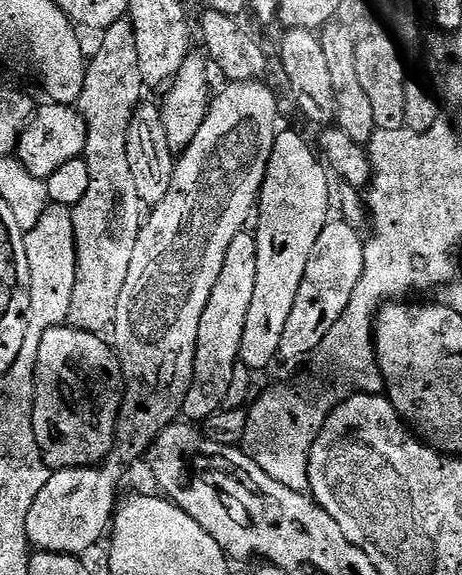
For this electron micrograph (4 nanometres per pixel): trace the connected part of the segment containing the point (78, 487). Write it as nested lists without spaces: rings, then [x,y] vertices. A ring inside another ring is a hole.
[[[114,462],[102,466],[79,464],[74,468],[51,471],[46,485],[31,499],[23,519],[27,543],[37,551],[84,556],[109,529],[117,501],[119,476],[120,468]]]

